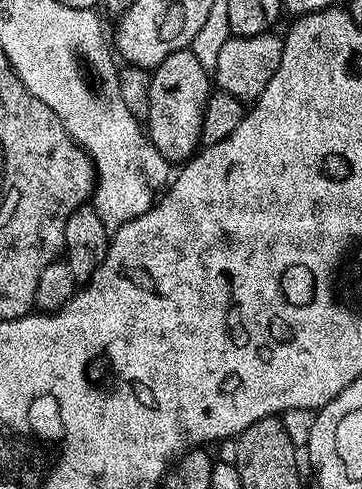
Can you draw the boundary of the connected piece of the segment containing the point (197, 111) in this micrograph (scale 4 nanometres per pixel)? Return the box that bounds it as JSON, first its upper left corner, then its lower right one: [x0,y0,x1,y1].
[147,48,211,163]

